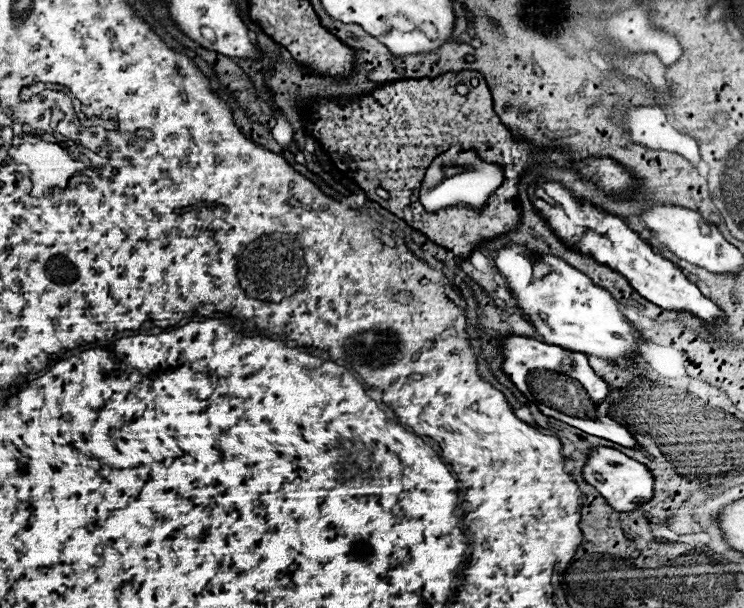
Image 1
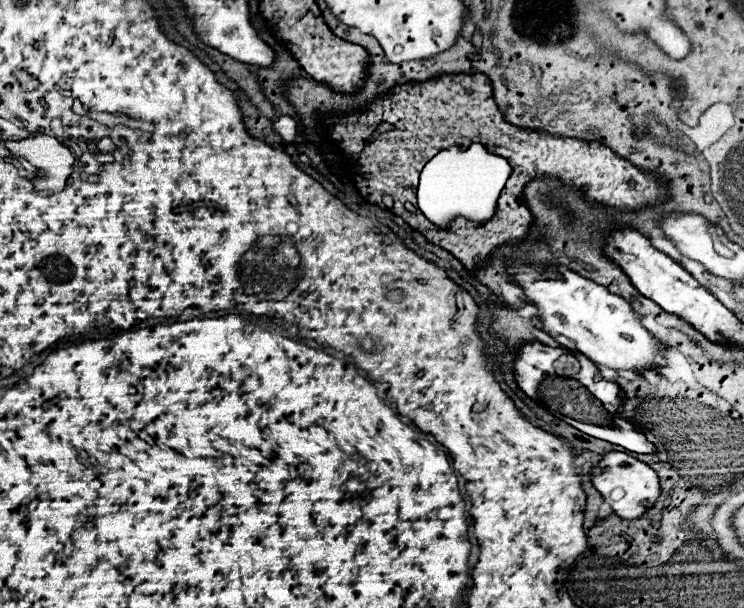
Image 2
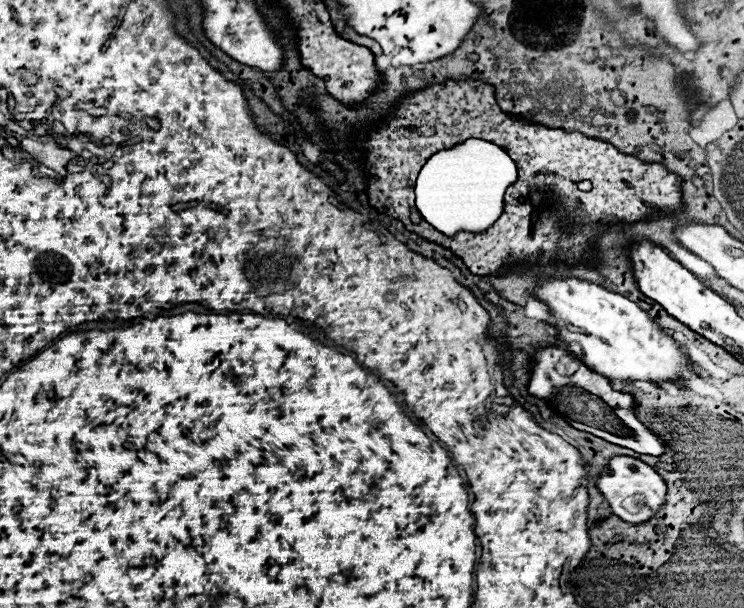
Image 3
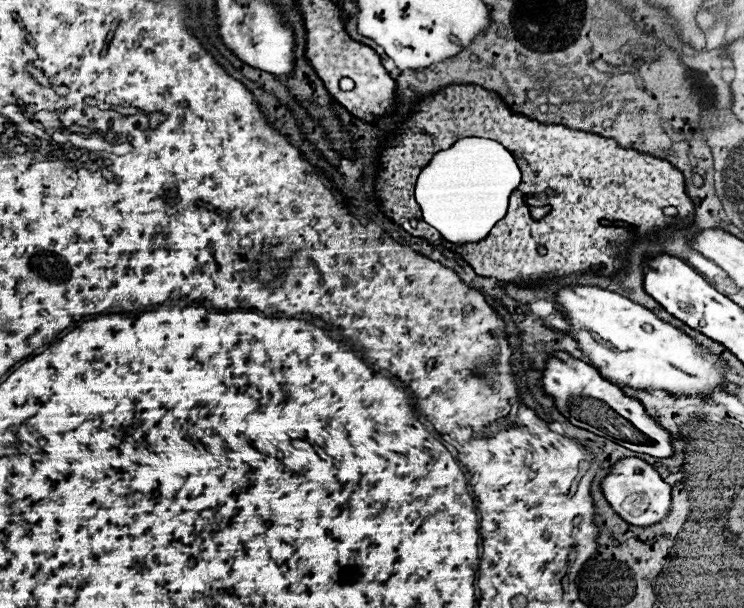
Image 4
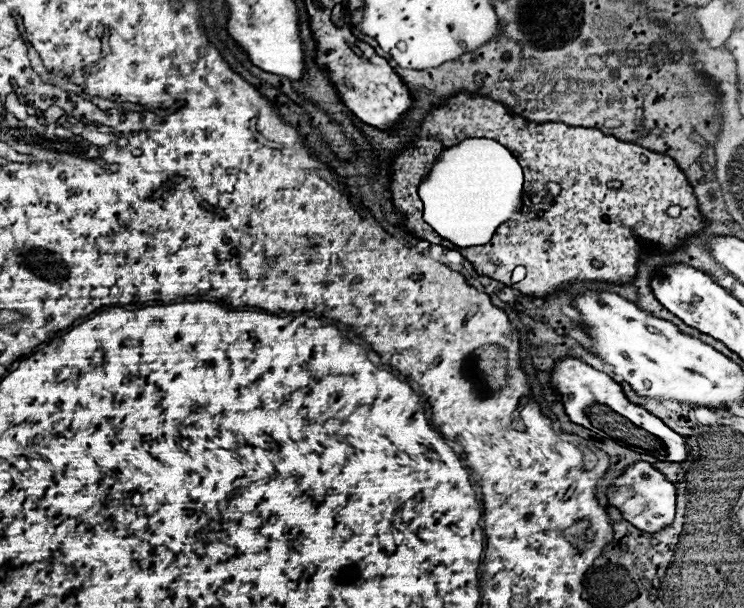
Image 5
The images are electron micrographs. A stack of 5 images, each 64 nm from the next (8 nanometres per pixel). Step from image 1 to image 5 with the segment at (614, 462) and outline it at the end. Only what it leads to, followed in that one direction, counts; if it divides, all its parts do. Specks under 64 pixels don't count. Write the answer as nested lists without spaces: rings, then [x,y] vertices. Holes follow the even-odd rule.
[[[648,462],[632,464],[630,468],[626,468],[622,472],[622,476],[616,478],[614,486],[608,488],[608,500],[618,510],[624,510],[624,504],[634,496],[644,496],[644,502],[638,502],[638,508],[634,510],[632,518],[626,518],[626,520],[632,522],[636,528],[640,528],[642,532],[654,534],[654,532],[660,532],[674,522],[674,516],[676,516],[676,486],[672,482],[668,482],[666,476],[662,472],[658,472],[656,468],[652,468]]]

